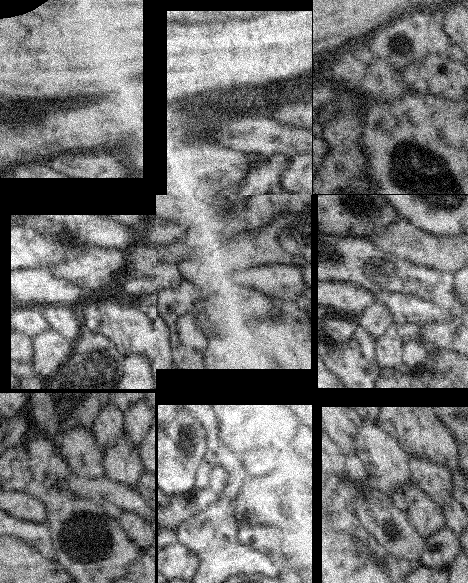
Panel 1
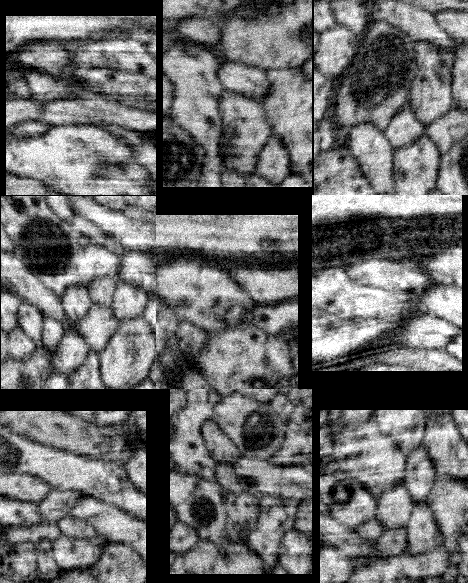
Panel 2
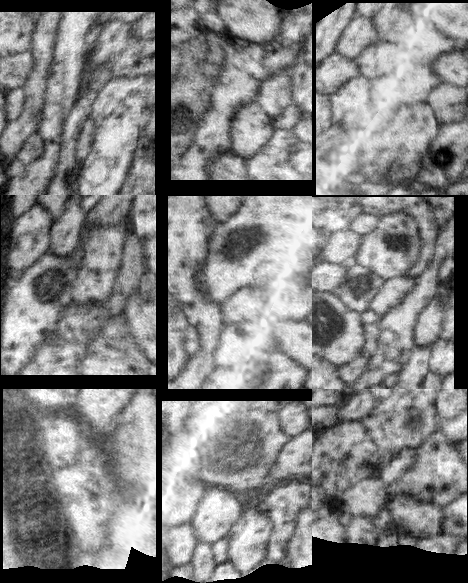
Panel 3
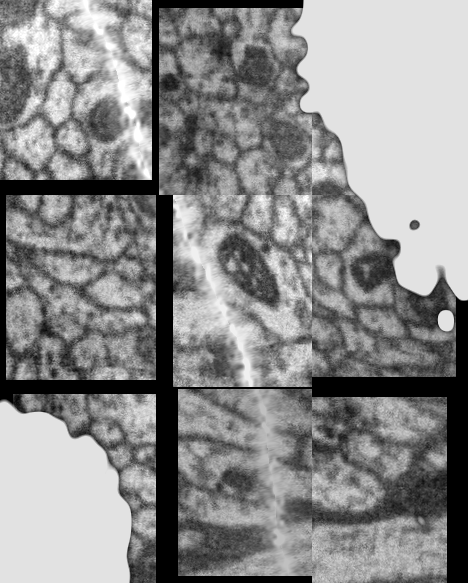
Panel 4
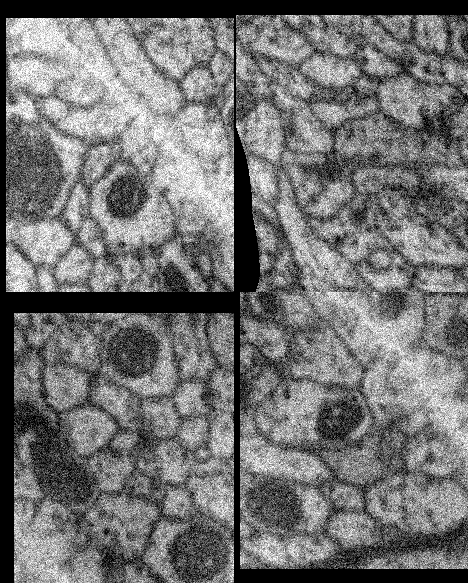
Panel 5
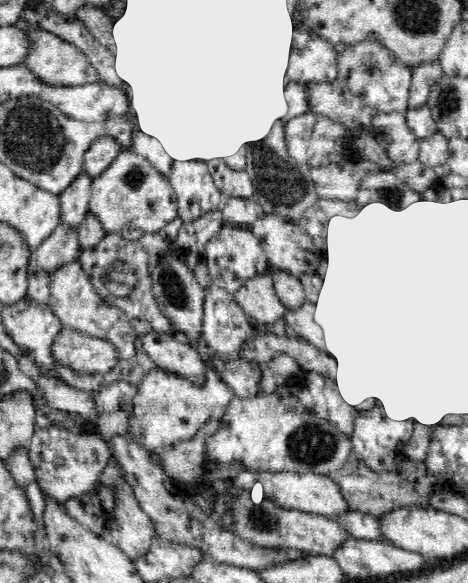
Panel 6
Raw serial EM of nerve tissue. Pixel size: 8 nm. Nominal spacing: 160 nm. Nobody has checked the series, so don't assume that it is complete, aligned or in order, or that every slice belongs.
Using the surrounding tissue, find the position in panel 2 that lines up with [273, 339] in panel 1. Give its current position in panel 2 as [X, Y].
[287, 141]

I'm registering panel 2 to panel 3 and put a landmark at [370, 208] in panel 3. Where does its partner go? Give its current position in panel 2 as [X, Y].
[301, 398]

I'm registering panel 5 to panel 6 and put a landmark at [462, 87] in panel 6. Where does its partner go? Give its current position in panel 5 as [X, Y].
[226, 373]

